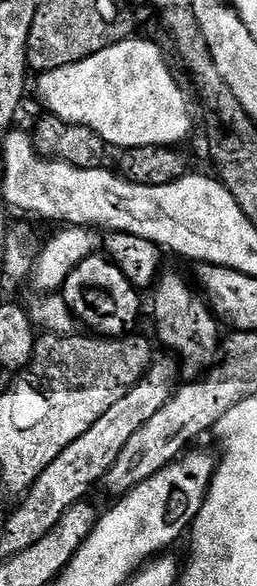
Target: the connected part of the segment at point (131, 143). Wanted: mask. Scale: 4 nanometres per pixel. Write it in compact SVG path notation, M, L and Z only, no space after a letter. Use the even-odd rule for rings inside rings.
M131 37L84 61L37 76L45 110L66 123L90 127L111 148L174 147L190 135L194 115L166 55L154 43Z

